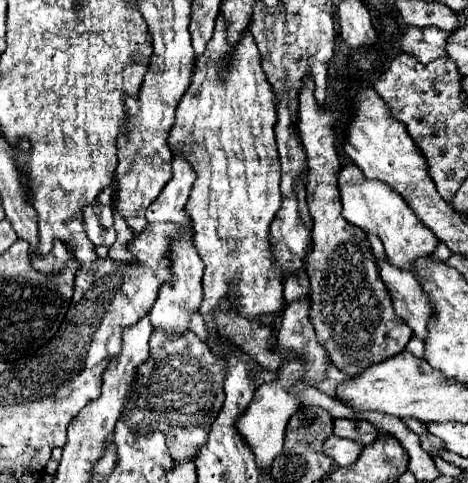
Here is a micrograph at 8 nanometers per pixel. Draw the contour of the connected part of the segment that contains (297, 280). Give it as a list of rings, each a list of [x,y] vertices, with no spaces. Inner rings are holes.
[[[306,273],[300,277],[290,277],[284,281],[284,299],[286,303],[294,301],[294,299],[302,299],[310,293],[310,285],[308,285],[308,277]]]

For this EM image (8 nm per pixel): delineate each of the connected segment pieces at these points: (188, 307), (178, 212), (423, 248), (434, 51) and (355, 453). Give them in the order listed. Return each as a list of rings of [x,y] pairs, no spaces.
[[[178,239],[172,245],[172,271],[174,271],[174,283],[172,285],[164,285],[160,289],[160,295],[150,311],[150,323],[154,329],[162,329],[170,339],[178,339],[180,335],[190,331],[190,321],[194,317],[194,313],[198,313],[200,303],[202,303],[202,259],[190,239]]]
[[[172,159],[172,179],[164,185],[158,199],[146,209],[148,223],[154,221],[172,221],[172,223],[188,223],[184,213],[184,205],[188,201],[192,183],[196,181],[196,171],[184,163],[184,159]]]
[[[346,165],[340,171],[338,177],[338,189],[340,189],[340,199],[342,199],[342,215],[350,225],[356,225],[368,233],[374,233],[380,237],[384,249],[386,249],[386,259],[404,269],[404,271],[414,271],[414,263],[420,257],[428,257],[434,253],[438,239],[424,227],[416,215],[410,211],[410,207],[392,191],[386,183],[380,181],[370,181],[362,175],[362,171],[356,165]]]
[[[406,27],[404,33],[400,35],[398,43],[404,53],[414,55],[422,63],[430,63],[432,59],[446,57],[448,53],[444,51],[444,43],[448,43],[448,31],[440,31],[438,27]]]
[[[332,435],[330,439],[324,441],[324,453],[332,457],[338,467],[350,467],[360,457],[360,451],[362,451],[362,445],[352,439]]]

